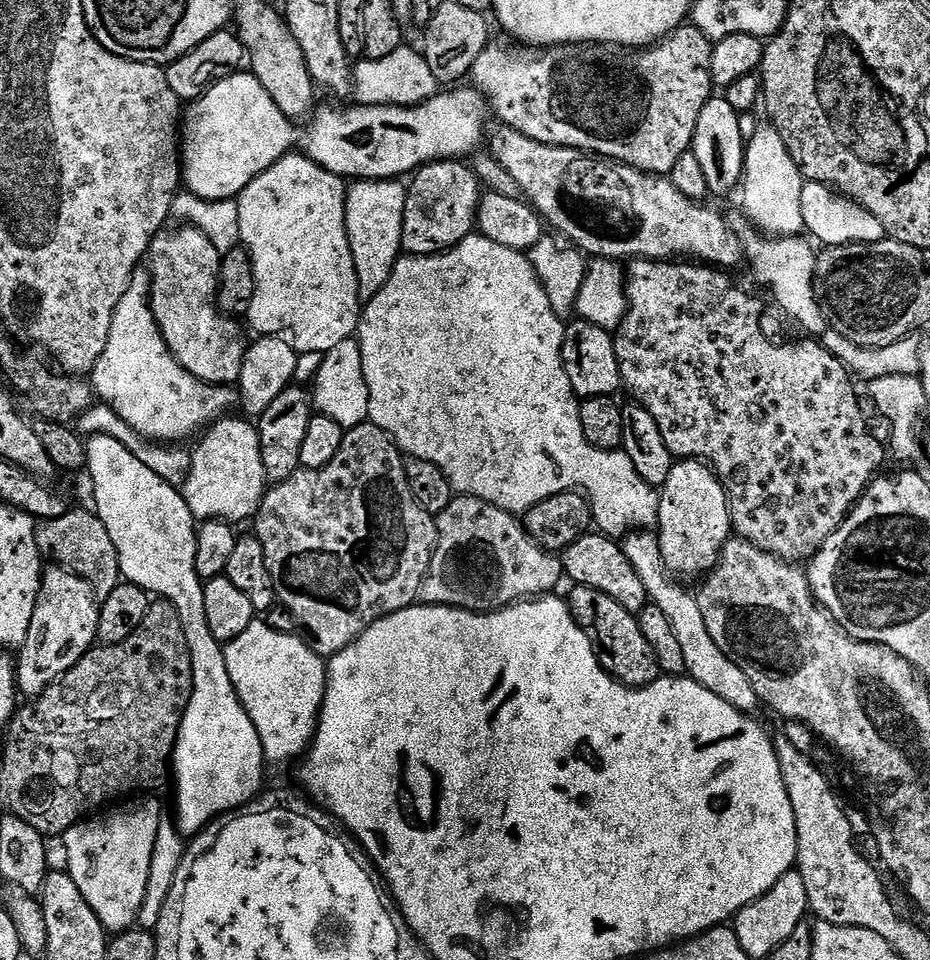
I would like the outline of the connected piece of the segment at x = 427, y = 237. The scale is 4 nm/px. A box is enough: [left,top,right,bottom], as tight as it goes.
[401,159,482,256]

